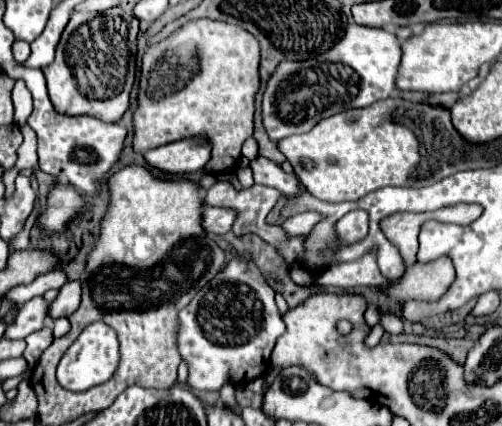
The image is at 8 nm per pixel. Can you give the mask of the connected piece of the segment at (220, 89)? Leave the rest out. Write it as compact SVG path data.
M189 21L167 39L151 45L141 63L133 149L147 151L169 141L201 135L213 147L205 167L207 173L219 175L229 167L237 167L243 141L253 135L255 97L261 87L259 61L261 47L257 39L225 21Z

